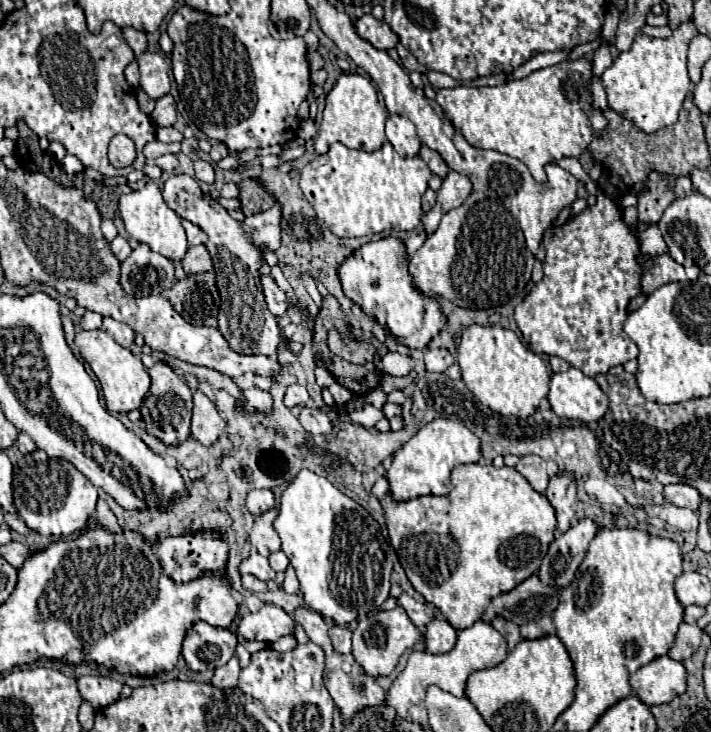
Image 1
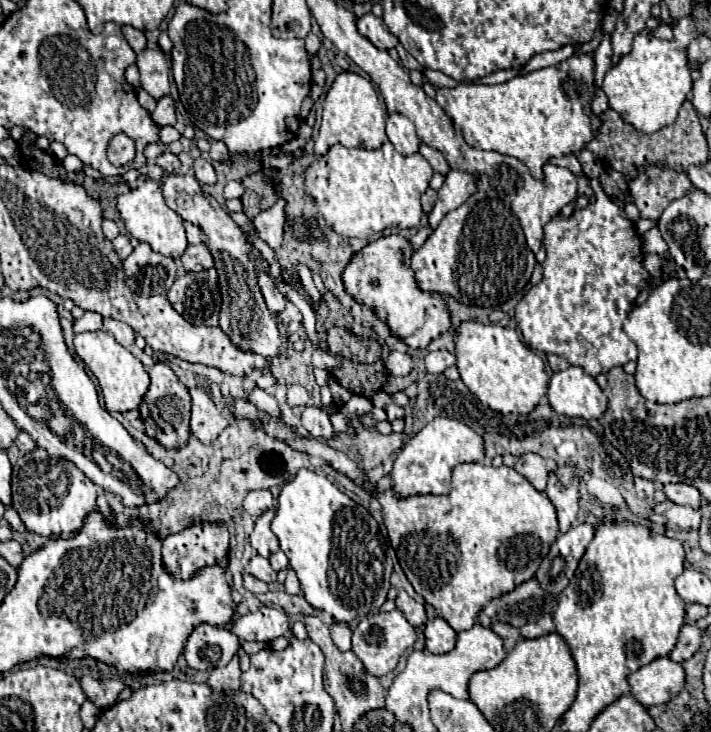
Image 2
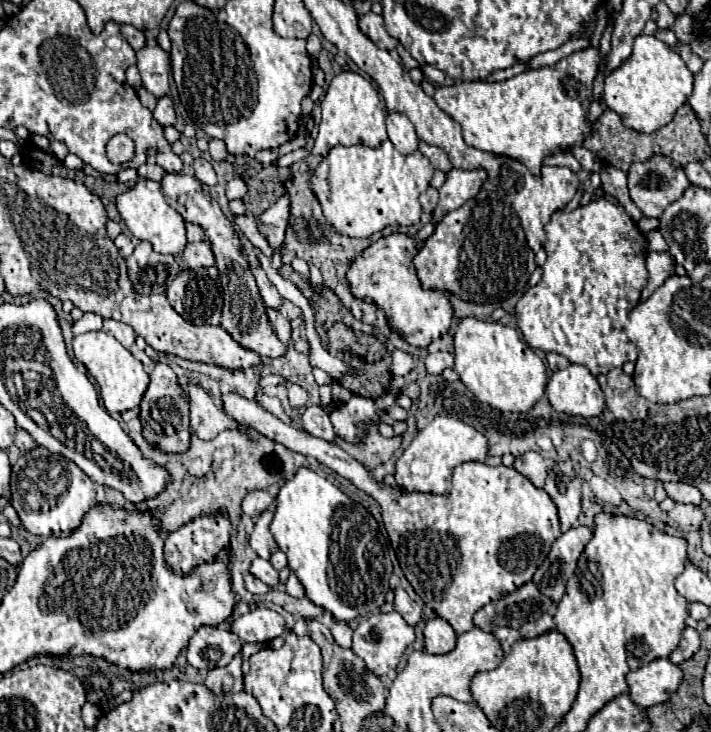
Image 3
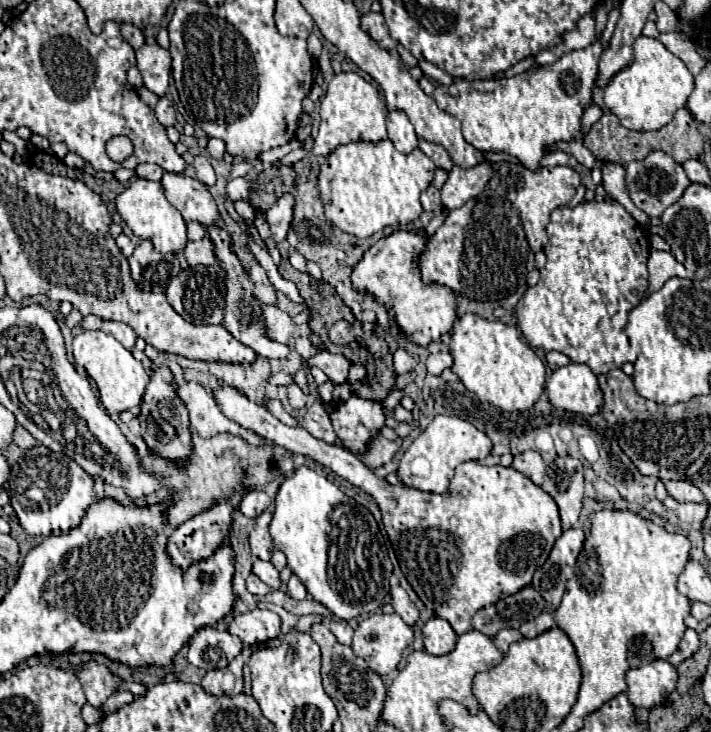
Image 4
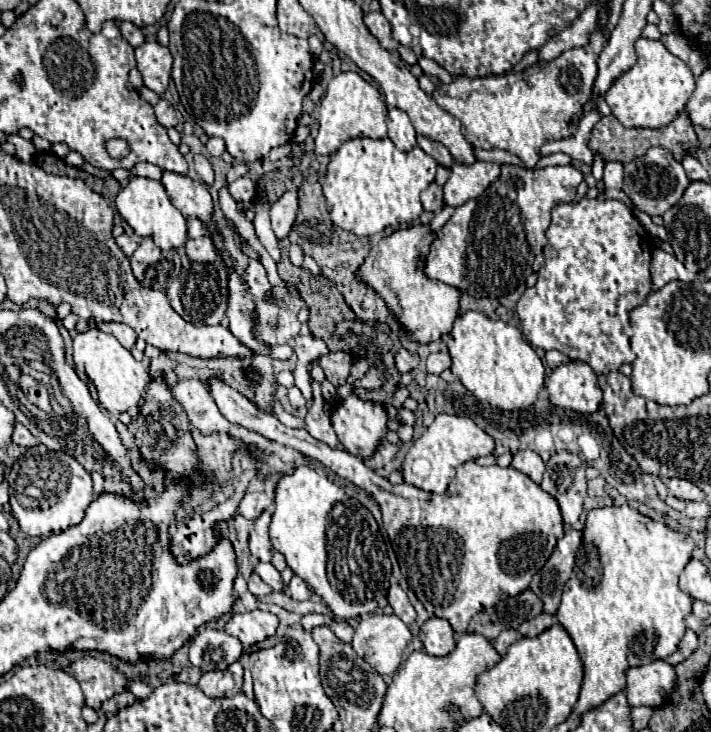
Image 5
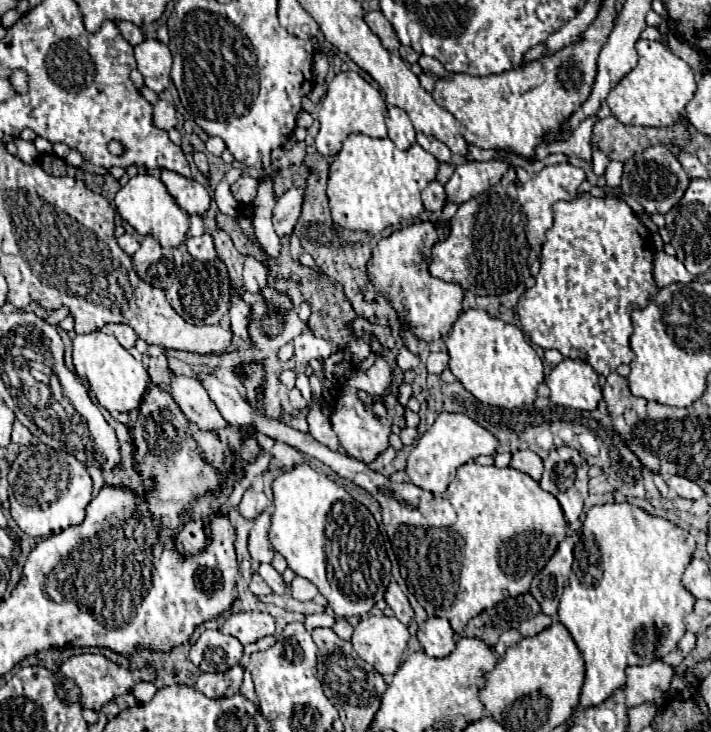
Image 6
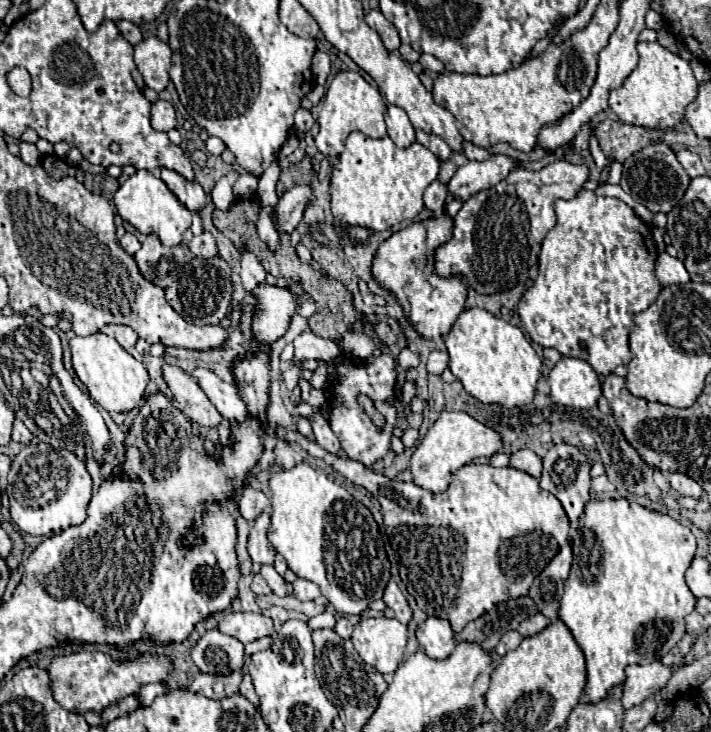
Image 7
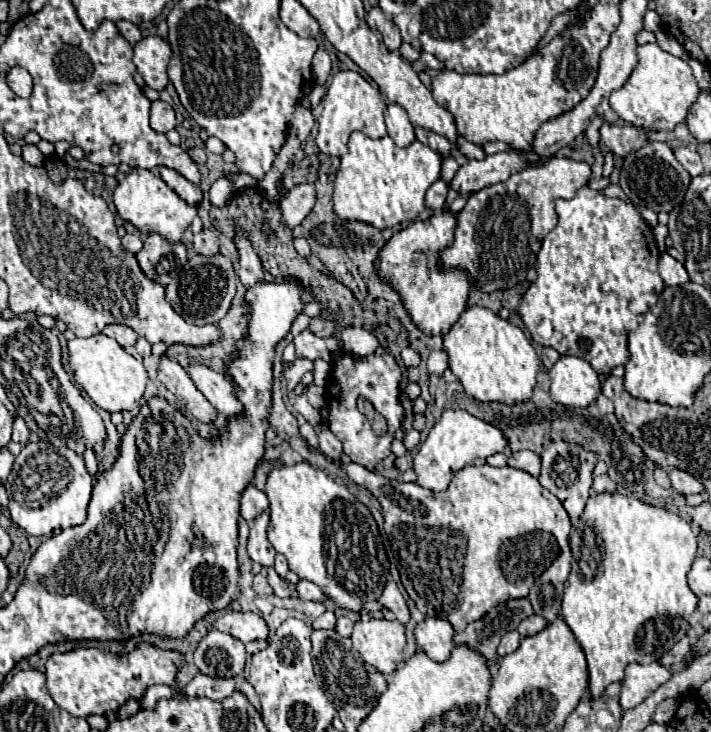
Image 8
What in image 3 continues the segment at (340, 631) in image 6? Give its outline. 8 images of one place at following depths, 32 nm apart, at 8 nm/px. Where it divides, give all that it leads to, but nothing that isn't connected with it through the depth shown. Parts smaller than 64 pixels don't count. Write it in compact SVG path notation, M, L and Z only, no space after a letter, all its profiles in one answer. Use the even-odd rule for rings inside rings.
M334 622L334 624L330 626L330 630L332 630L334 640L336 640L342 648L350 648L350 644L352 644L352 628L350 628L346 622Z

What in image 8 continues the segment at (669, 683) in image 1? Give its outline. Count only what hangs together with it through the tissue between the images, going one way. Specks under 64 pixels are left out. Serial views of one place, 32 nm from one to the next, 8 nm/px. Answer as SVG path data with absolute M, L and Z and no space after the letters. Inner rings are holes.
M658 662L628 664L626 676L622 680L622 690L620 690L622 710L630 710L642 704L660 684L670 680L670 676L672 676L670 670L660 666Z

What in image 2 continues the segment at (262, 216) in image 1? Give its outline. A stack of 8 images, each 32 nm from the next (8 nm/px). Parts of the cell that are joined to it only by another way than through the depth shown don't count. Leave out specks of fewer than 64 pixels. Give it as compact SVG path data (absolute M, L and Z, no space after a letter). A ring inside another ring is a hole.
M170 174L162 182L162 192L166 204L176 210L184 220L198 224L204 234L210 238L210 252L214 256L214 266L218 270L218 284L222 292L222 310L220 310L220 328L230 336L230 340L246 350L246 352L256 352L264 358L276 358L280 356L282 350L282 340L278 336L276 320L272 318L270 310L264 304L264 298L260 294L256 274L254 274L254 264L252 264L252 254L250 246L246 244L244 232L236 226L236 222L220 208L220 204L206 194L200 186L200 182L194 176L180 176L180 174ZM278 200L272 208L260 212L254 218L256 232L260 234L262 240L268 242L274 250L280 248L282 236L284 236L284 224L286 224L286 212L284 212L284 200Z

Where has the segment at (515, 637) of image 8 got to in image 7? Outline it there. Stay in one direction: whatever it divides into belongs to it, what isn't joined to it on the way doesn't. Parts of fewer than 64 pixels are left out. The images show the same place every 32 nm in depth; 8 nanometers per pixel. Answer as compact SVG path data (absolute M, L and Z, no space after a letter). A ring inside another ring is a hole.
M510 630L510 632L506 632L506 634L500 638L500 644L496 646L496 654L498 654L498 656L504 656L506 652L516 650L516 648L520 646L520 642L522 642L522 636L520 636L516 630Z

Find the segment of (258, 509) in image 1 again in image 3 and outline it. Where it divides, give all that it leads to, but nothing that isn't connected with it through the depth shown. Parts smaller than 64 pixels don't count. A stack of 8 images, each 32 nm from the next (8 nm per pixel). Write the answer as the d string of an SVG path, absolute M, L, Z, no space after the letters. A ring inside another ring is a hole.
M254 490L254 492L248 492L246 498L242 500L242 512L256 518L260 516L268 506L272 504L272 498L266 490Z

